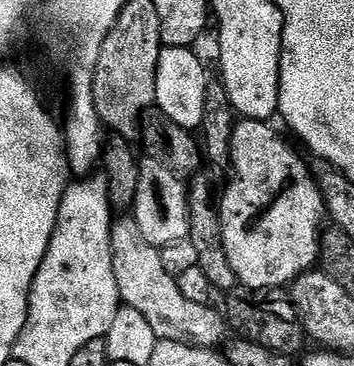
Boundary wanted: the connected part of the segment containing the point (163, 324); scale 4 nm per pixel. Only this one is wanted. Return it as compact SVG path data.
M118 216L113 219L110 227L110 247L112 248L112 272L116 272L119 299L129 309L140 312L140 316L144 316L144 320L148 320L148 328L152 328L152 332L158 339L164 342L179 342L189 346L207 348L218 348L223 345L222 337L228 334L228 323L225 317L219 311L217 314L213 305L195 304L181 294L178 279L173 278L160 261L159 247L148 244L148 240L144 240L144 236L132 216Z

